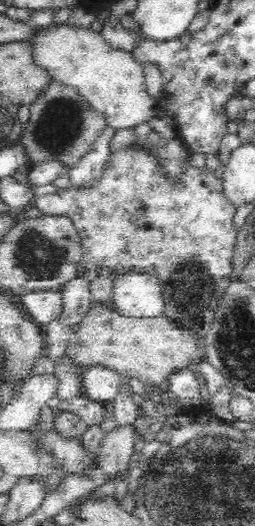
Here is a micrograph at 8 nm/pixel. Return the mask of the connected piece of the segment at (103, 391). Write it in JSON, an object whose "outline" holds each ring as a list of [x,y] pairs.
{"outline":[[[96,364],[84,368],[81,376],[83,394],[95,402],[111,402],[117,394],[118,372]]]}

